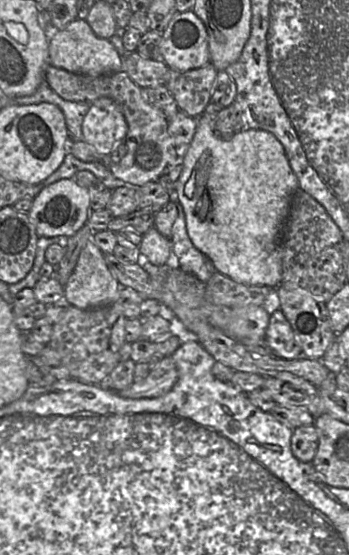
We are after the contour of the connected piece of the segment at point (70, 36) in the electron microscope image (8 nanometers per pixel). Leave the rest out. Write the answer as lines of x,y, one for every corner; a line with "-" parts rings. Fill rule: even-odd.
76,18
63,29
54,31
49,41
49,64
72,73
96,77
123,70
123,61
108,39
95,35
85,19

